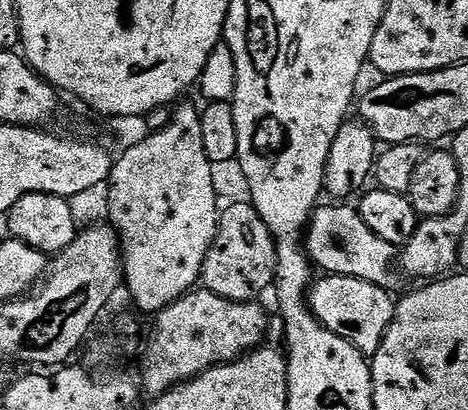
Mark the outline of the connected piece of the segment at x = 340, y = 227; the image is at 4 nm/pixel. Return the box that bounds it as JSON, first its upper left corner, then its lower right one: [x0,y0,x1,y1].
[305,203,399,291]

